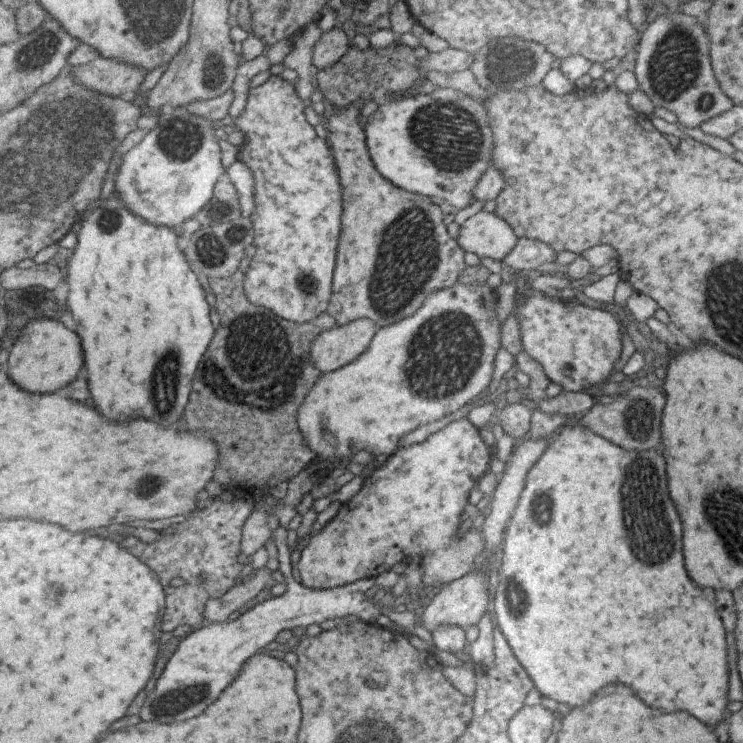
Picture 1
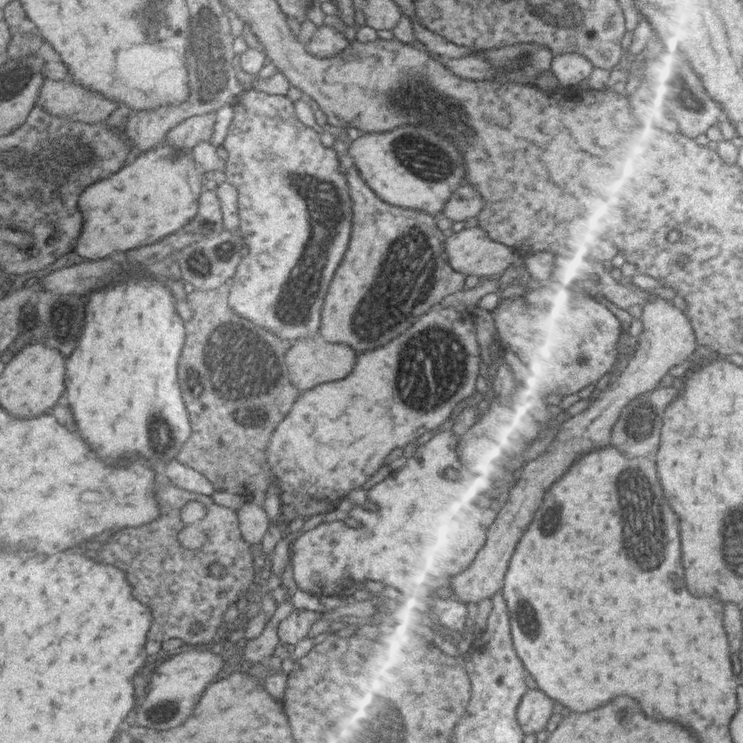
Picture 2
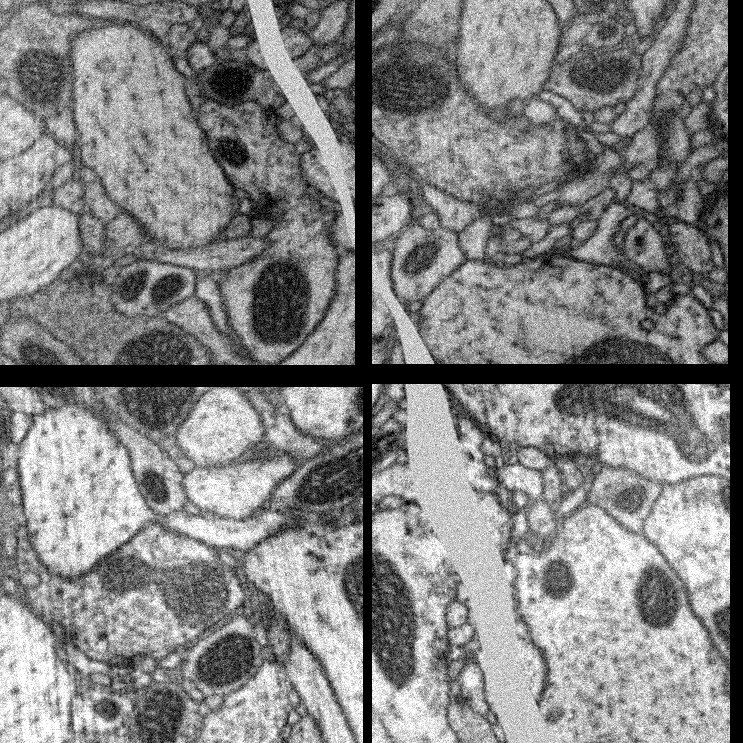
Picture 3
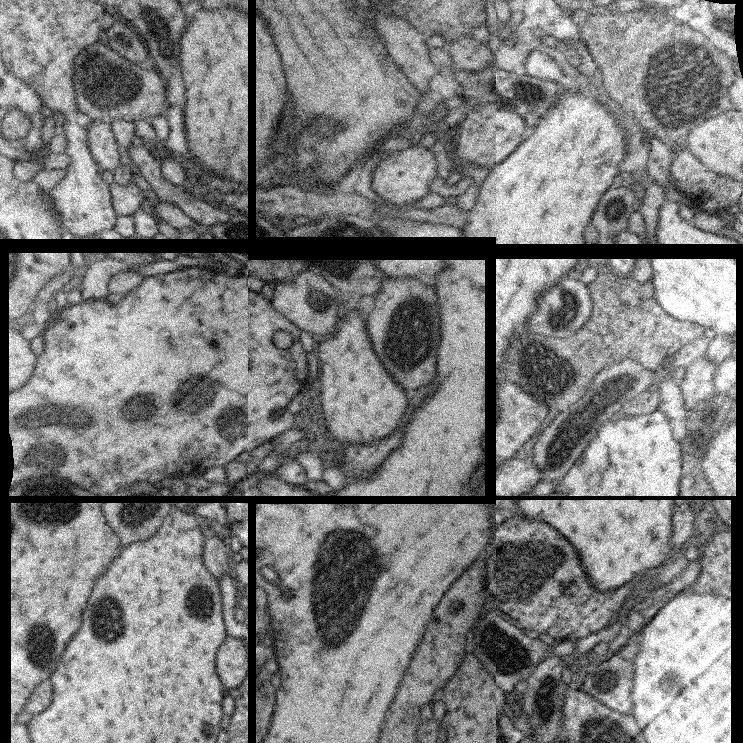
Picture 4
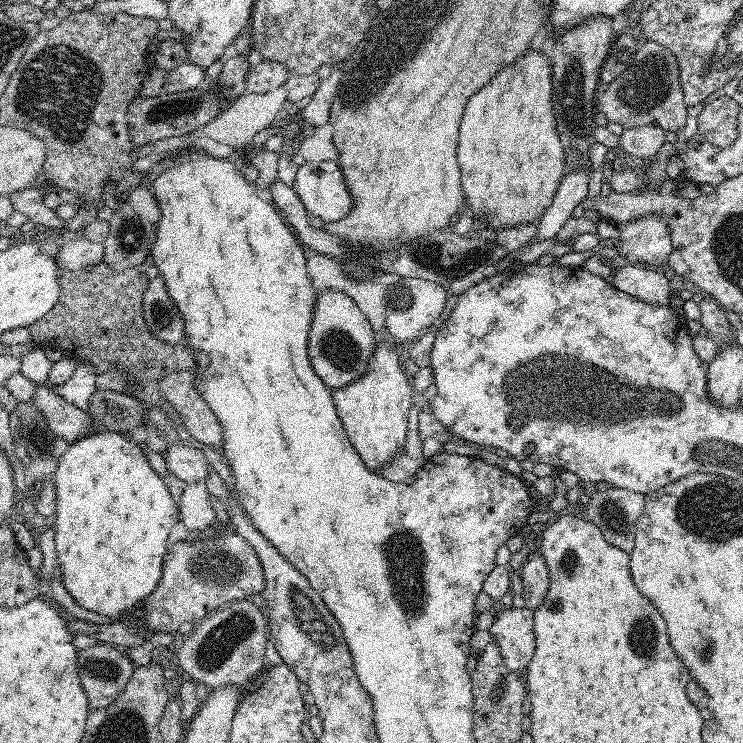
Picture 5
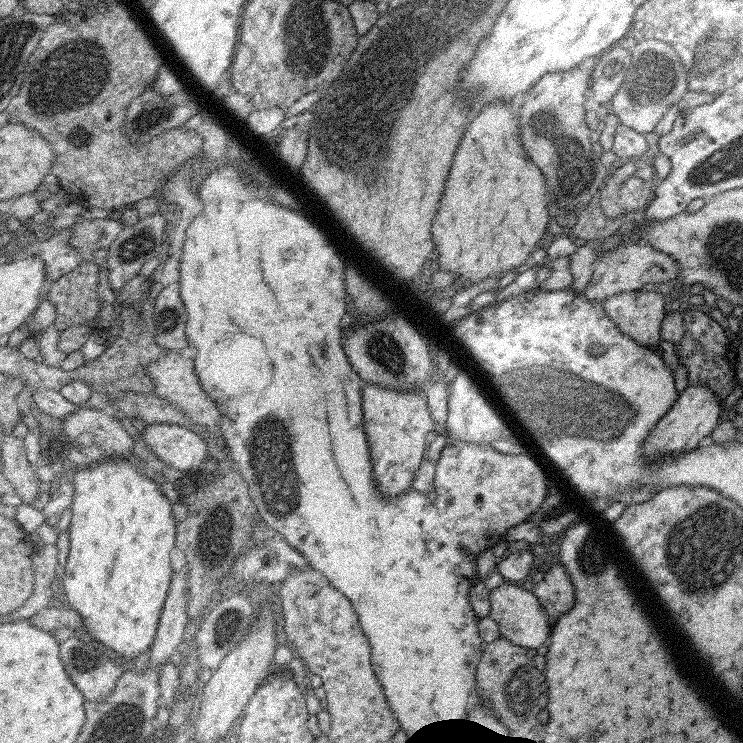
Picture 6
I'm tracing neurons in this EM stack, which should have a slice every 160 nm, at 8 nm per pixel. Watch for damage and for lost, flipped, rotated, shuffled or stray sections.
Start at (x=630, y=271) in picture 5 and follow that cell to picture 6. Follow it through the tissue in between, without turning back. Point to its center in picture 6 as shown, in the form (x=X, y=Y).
(x=638, y=314)

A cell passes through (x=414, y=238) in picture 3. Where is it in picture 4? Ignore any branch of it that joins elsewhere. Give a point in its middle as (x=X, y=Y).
(x=311, y=304)

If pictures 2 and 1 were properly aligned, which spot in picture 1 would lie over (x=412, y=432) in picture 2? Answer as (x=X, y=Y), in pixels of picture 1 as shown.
(x=416, y=424)

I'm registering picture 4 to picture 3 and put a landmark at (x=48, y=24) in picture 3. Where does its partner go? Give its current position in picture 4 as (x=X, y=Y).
(x=673, y=25)

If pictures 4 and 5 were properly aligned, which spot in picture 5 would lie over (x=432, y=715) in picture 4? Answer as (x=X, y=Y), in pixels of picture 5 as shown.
(x=318, y=707)

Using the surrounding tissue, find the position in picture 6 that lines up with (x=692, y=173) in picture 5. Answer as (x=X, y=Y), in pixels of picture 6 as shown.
(x=684, y=180)

